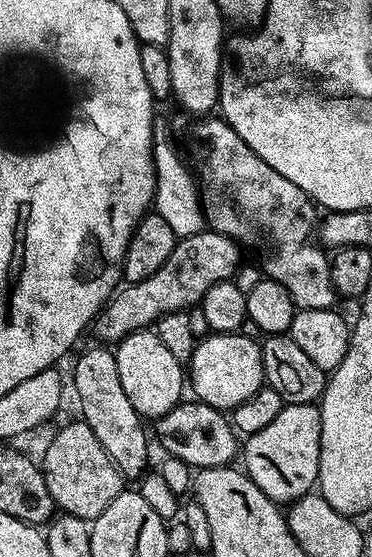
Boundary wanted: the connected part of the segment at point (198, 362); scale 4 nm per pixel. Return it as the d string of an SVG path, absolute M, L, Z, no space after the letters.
M220 332L201 337L194 345L188 365L188 381L201 403L219 410L232 410L240 402L248 402L252 394L264 387L262 350L257 340L249 340L233 332Z

